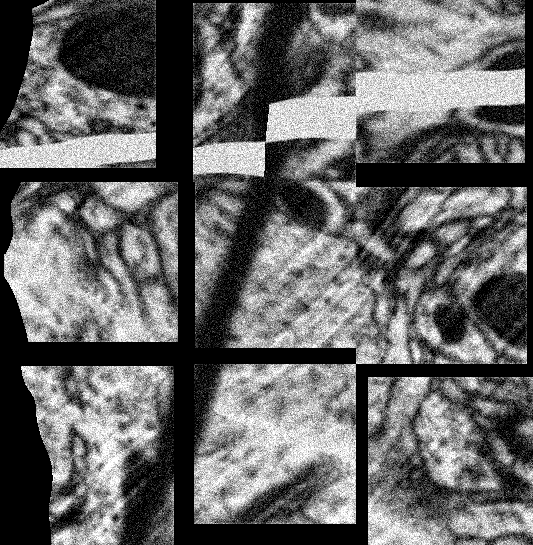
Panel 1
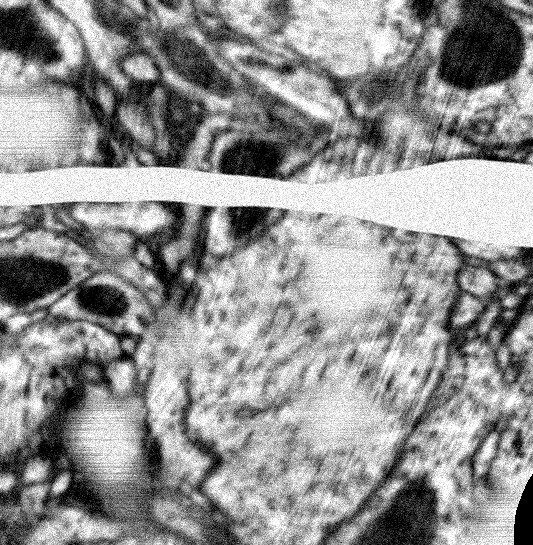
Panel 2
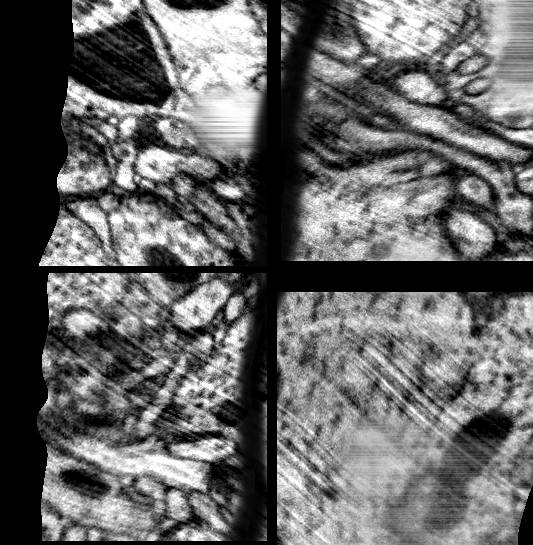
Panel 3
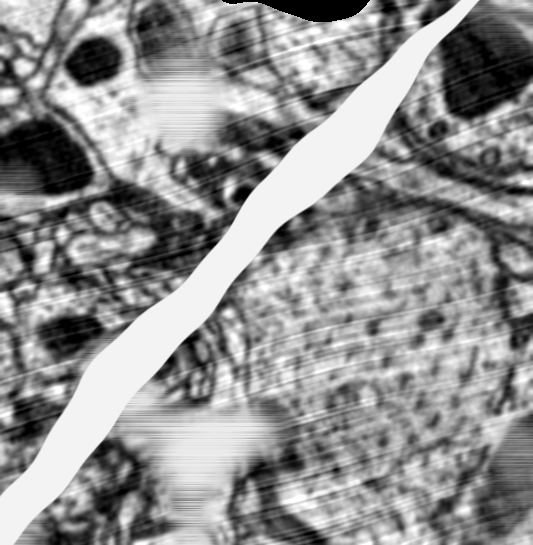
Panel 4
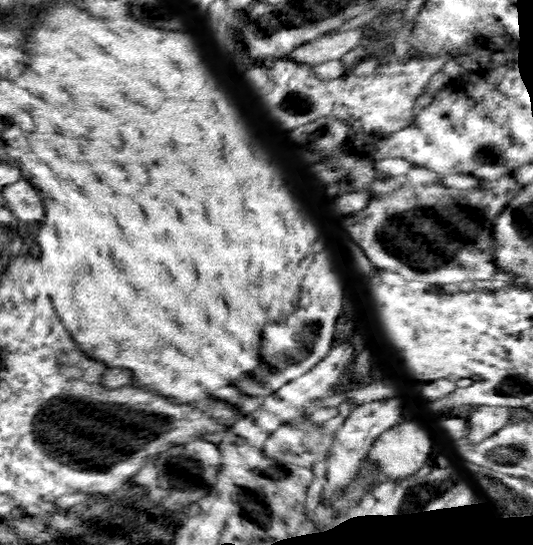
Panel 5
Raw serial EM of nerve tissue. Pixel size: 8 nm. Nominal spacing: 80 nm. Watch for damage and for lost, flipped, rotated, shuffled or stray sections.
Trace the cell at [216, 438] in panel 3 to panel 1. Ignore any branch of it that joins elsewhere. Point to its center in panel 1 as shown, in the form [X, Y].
[489, 520]

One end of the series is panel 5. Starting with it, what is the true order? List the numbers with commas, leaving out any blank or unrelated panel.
5, 2, 1, 4, 3

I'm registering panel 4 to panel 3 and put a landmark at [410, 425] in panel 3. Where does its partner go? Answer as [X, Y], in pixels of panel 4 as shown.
[458, 438]

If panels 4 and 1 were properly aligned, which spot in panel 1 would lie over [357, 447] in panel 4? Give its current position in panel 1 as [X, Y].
[294, 411]

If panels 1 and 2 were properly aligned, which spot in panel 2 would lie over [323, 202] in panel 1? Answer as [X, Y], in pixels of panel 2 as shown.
[226, 163]

